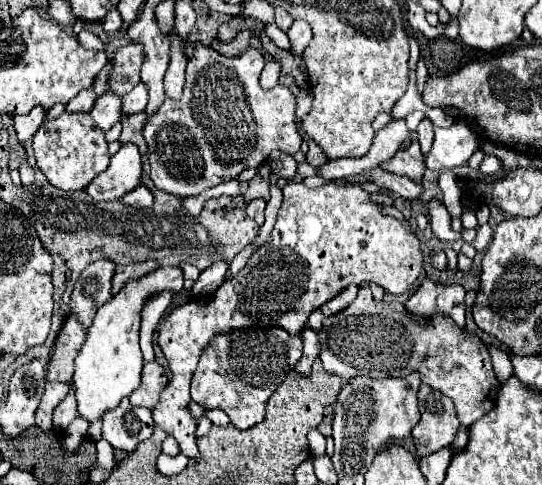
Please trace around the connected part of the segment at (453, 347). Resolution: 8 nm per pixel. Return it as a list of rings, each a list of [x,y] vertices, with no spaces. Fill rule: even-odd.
[[[366,284],[360,286],[350,308],[326,318],[318,336],[322,344],[320,360],[326,372],[336,374],[342,380],[350,380],[354,376],[386,378],[420,372],[422,384],[428,384],[430,388],[436,388],[452,398],[458,420],[466,428],[492,410],[500,390],[498,378],[494,380],[486,344],[476,334],[470,334],[444,314],[438,314],[426,322],[414,322],[402,302],[376,302]]]

